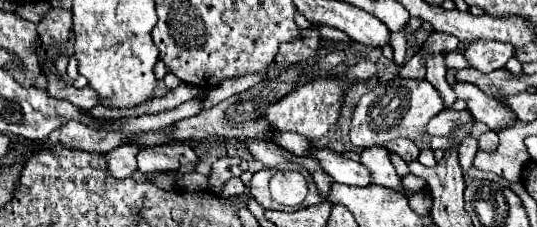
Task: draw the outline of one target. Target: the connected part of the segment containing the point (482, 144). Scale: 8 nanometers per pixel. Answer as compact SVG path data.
M494 131L484 133L484 135L478 139L478 147L480 147L482 151L496 151L496 147L498 147L498 135L496 135Z

